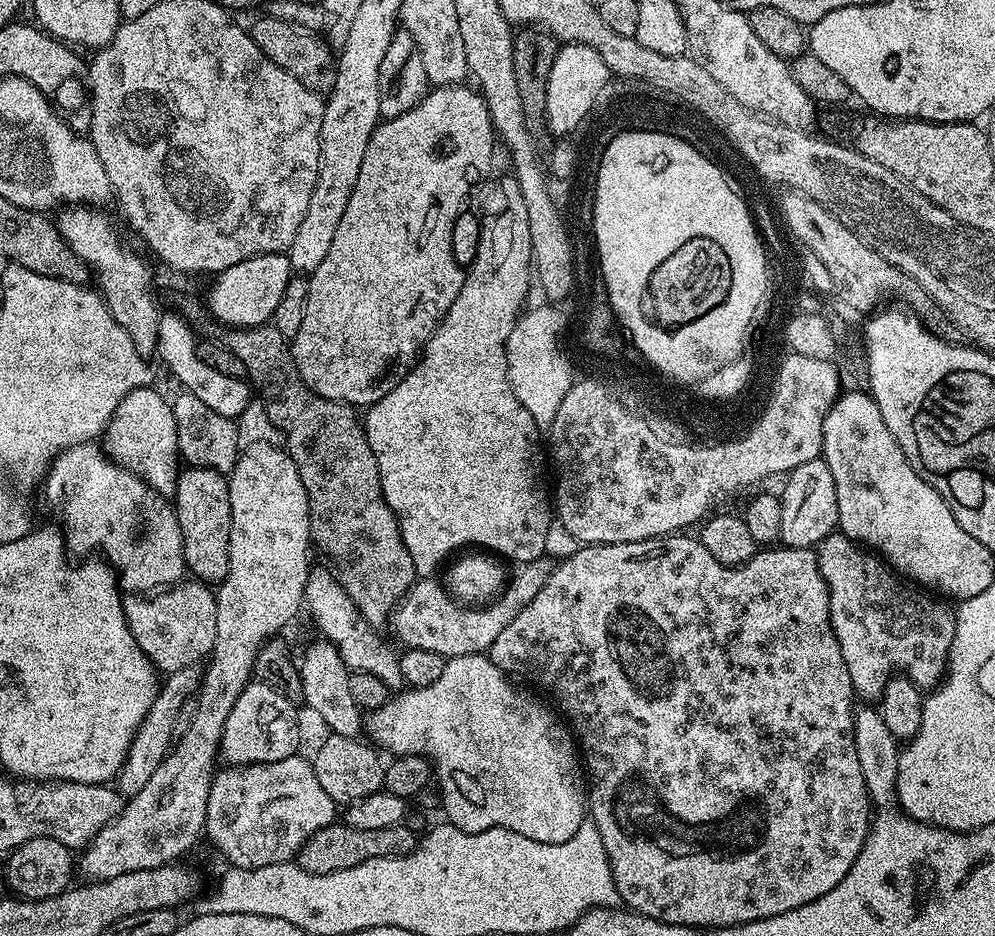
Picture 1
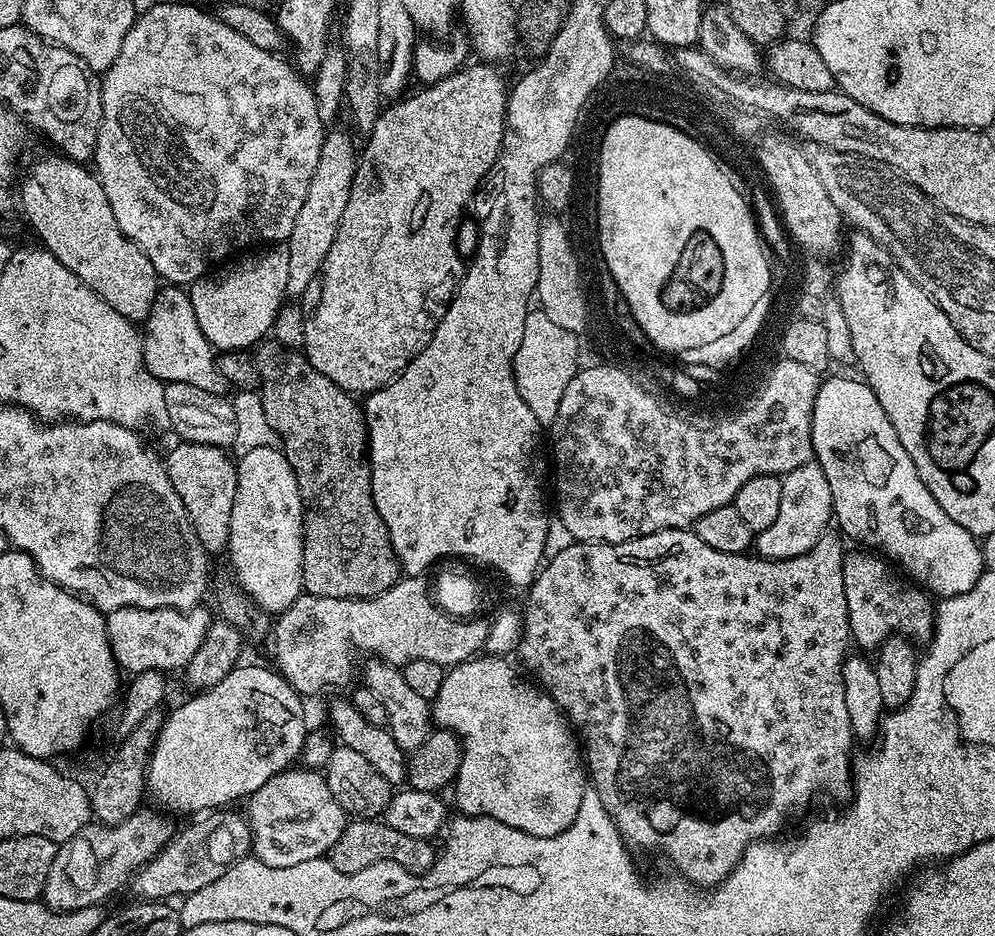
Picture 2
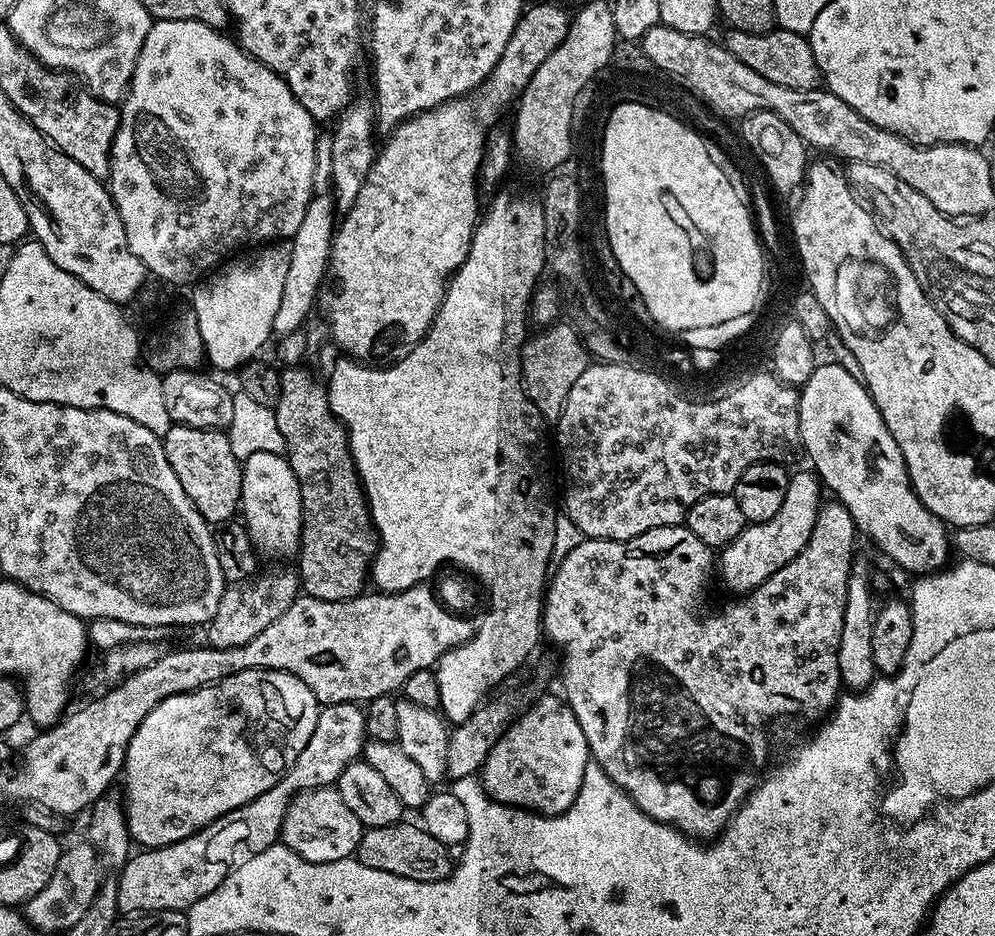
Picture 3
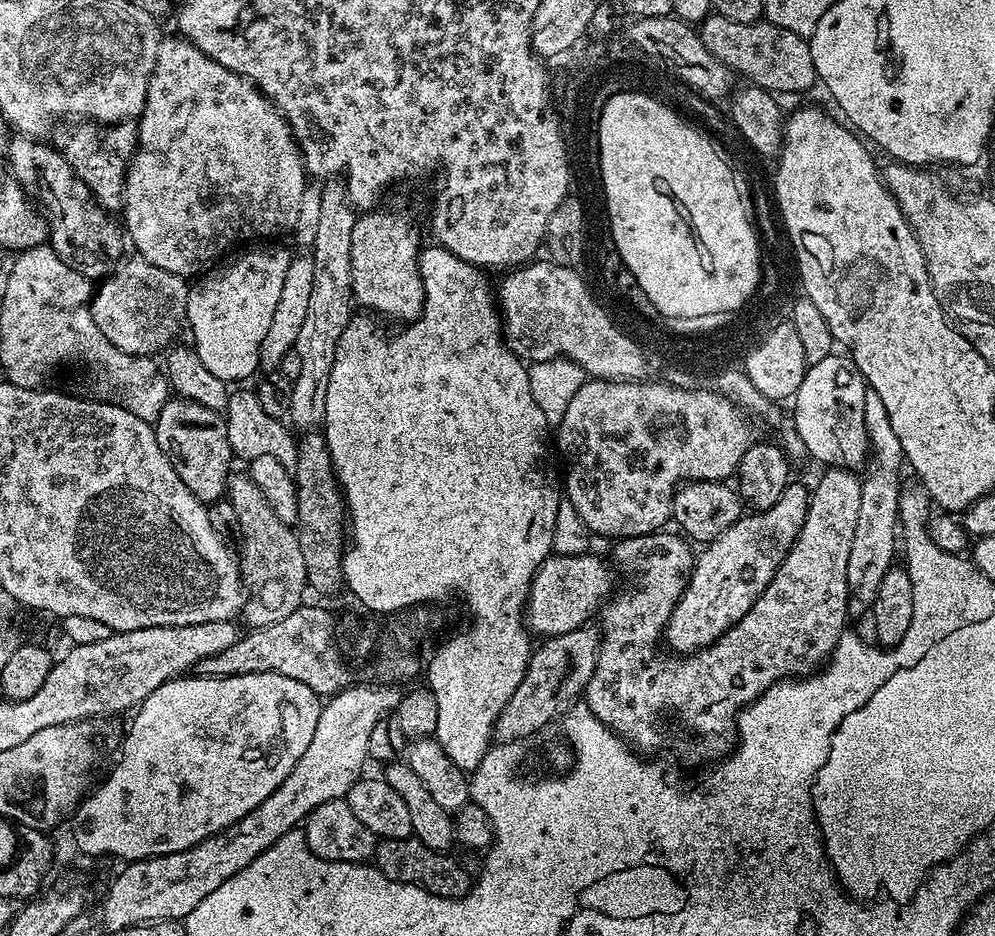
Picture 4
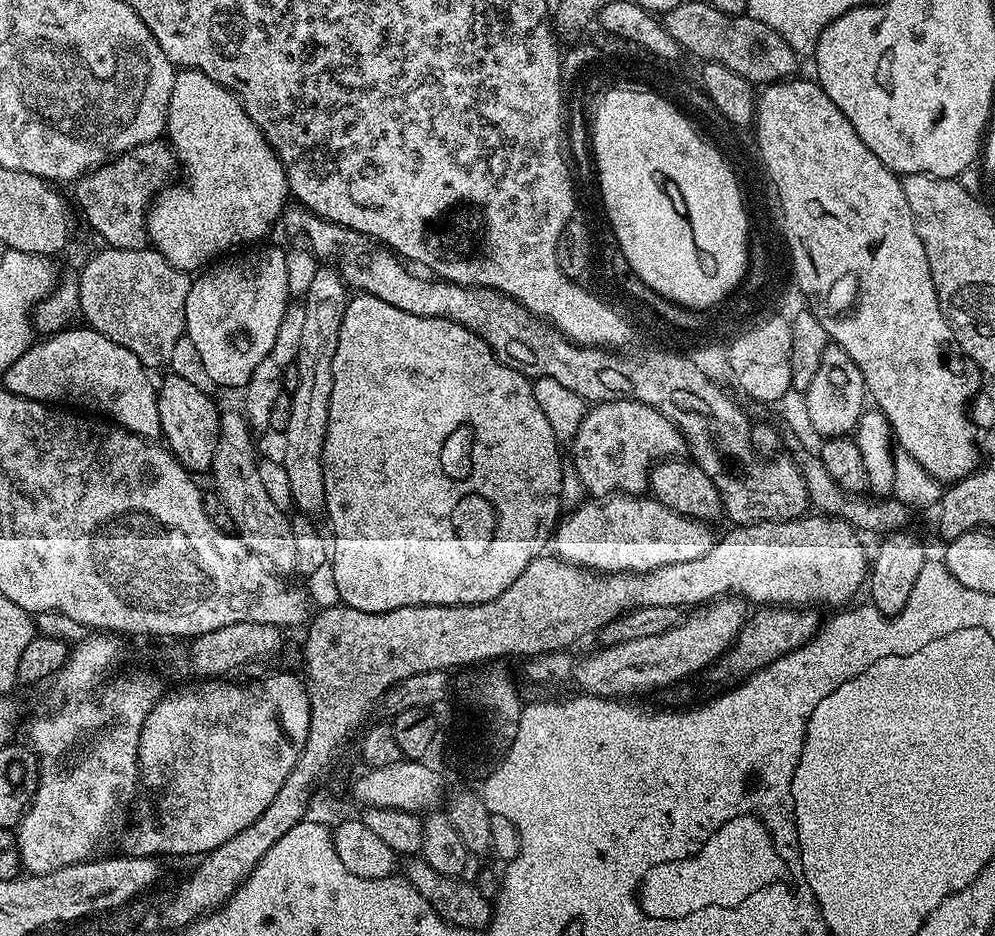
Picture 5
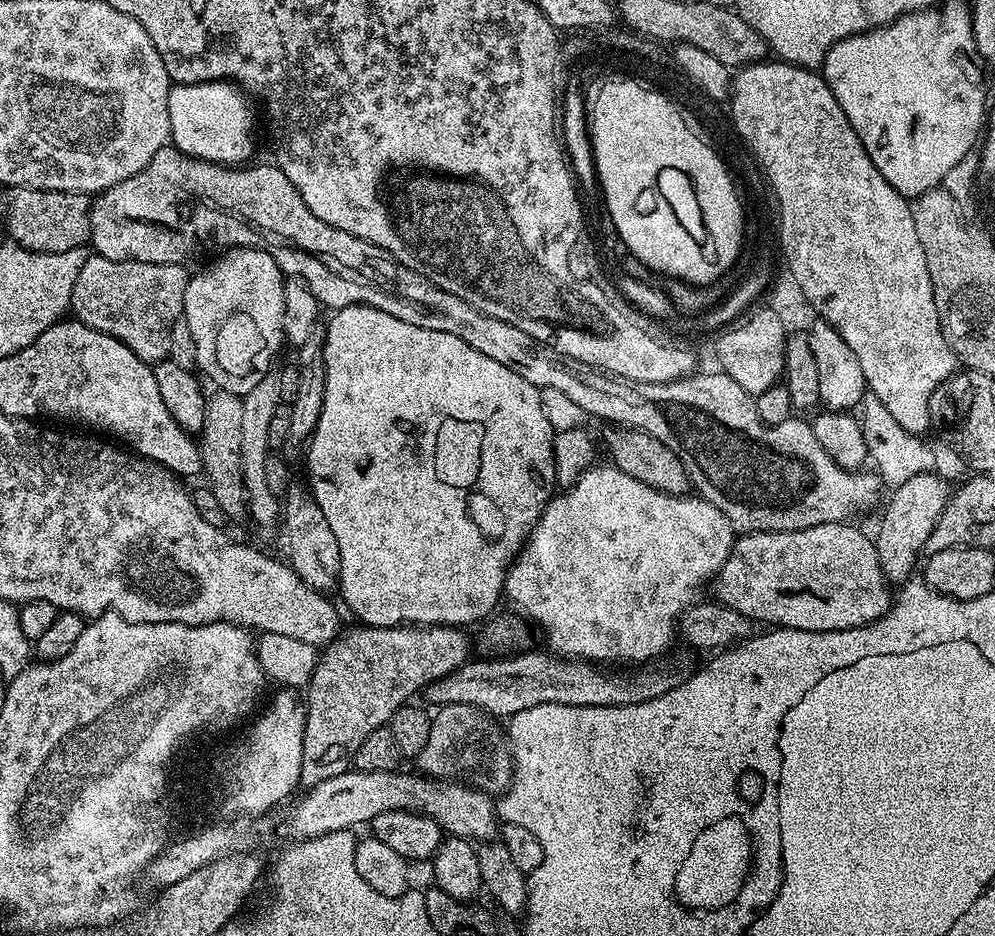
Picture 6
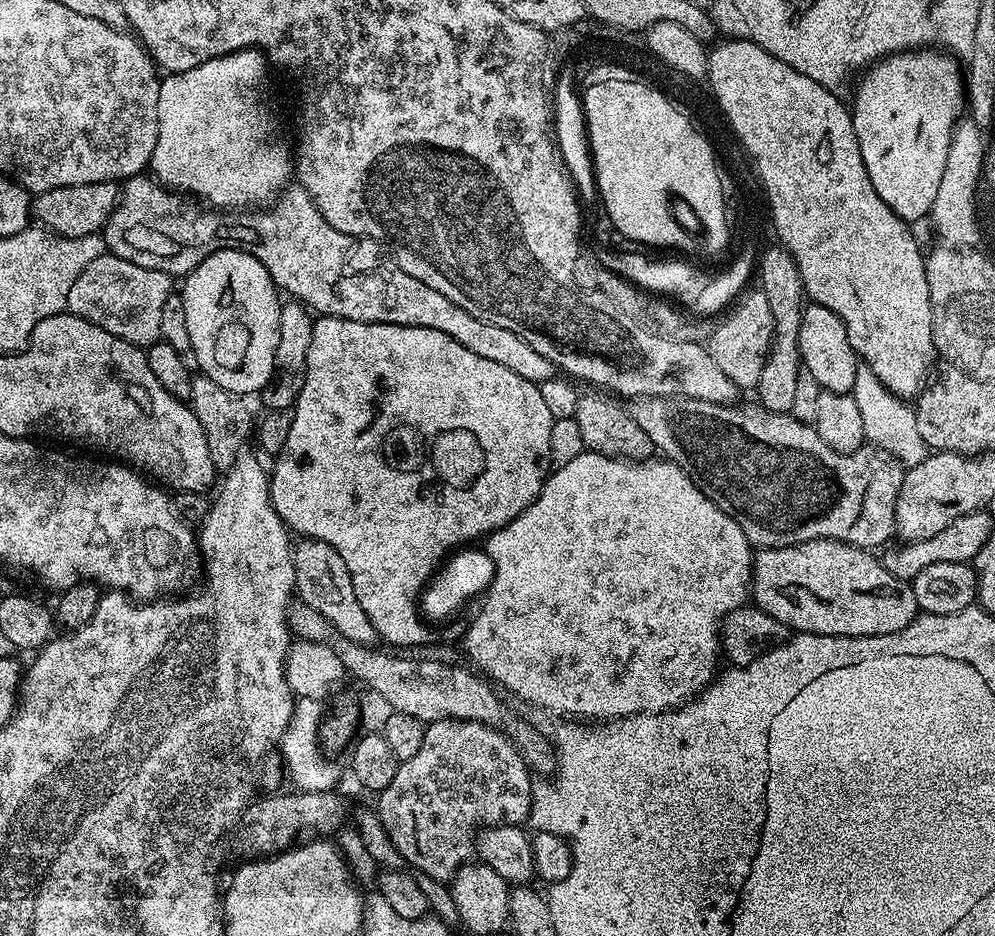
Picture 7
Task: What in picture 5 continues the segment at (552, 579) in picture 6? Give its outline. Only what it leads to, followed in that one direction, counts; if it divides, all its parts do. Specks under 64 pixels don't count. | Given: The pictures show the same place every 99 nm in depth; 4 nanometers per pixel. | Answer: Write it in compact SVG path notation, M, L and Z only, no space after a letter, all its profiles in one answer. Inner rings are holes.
M617 494L601 500L592 498L571 509L557 523L550 548L569 564L587 566L604 574L653 572L667 564L694 562L694 558L705 556L714 543L708 528L711 527L707 523L678 514L647 495Z

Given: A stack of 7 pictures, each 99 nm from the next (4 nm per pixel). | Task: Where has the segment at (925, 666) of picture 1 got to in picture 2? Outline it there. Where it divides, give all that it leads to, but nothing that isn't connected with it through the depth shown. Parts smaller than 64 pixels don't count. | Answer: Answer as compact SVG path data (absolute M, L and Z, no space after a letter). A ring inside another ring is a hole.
M868 550L856 551L860 552L849 551L845 555L842 566L842 586L846 586L848 631L855 647L857 644L860 647L857 649L875 650L886 637L893 634L905 636L913 642L931 640L933 632L936 631L933 597L915 583L897 575L887 559Z

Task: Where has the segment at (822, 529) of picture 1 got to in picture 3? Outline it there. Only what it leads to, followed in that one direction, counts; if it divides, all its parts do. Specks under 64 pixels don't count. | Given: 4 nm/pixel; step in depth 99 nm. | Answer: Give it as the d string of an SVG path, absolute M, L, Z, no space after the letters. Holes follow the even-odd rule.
M793 471L789 475L786 498L774 518L761 524L748 524L742 534L734 538L732 544L719 549L718 580L721 580L732 594L752 592L759 584L766 582L770 574L786 566L786 562L798 558L798 554L802 554L802 546L810 542L810 534L814 534L822 503L822 481L815 471L807 471Z

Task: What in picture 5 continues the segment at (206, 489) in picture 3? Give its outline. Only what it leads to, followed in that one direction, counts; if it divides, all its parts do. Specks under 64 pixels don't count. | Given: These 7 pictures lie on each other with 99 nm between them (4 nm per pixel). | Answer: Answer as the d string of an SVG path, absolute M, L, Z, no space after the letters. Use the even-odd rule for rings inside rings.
M171 374L165 376L164 385L159 385L156 394L163 443L183 468L193 474L207 473L214 462L214 450L220 433L221 409L216 408L209 393L198 390L198 386L186 382L186 378Z

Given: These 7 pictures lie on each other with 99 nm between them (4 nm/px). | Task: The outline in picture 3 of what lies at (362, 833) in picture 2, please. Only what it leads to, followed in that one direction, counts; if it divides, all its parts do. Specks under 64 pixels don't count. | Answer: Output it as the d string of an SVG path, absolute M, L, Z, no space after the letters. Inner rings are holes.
M401 822L390 826L365 828L354 859L362 866L370 866L374 870L386 870L402 878L414 878L418 882L434 882L447 880L452 874L454 856L448 852L451 852L449 845L438 842L434 834L426 834L426 830L419 823Z

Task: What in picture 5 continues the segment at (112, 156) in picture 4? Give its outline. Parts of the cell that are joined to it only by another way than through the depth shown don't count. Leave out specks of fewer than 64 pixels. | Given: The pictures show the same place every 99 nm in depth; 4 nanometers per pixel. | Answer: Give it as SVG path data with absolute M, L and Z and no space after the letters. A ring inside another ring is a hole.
M151 140L87 172L74 184L85 222L104 239L107 247L122 250L145 247L149 243L148 206L156 193L173 179L172 171L175 173L177 168L171 147L160 140Z

